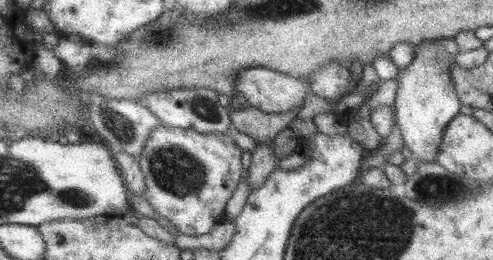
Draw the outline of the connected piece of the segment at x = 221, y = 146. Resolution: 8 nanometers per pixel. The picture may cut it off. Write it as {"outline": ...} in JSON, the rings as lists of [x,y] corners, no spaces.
{"outline":[[[161,124],[152,132],[140,156],[141,169],[146,175],[148,185],[148,202],[157,210],[158,215],[172,222],[180,233],[202,236],[212,232],[217,224],[226,220],[226,204],[236,192],[242,178],[245,178],[242,152],[230,133],[202,133],[194,129],[166,127]]]}

